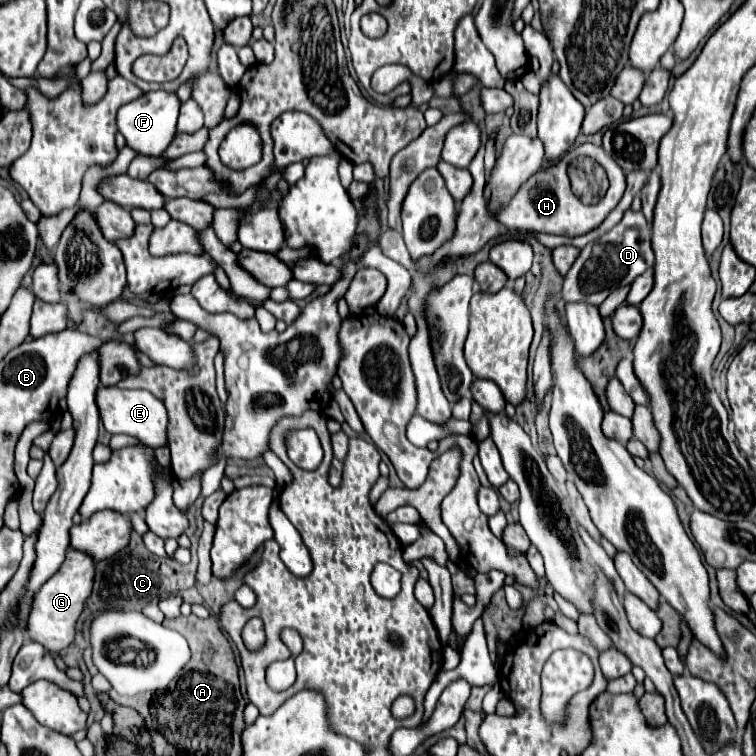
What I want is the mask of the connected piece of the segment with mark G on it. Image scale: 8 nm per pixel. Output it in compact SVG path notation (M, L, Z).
M74 548L66 554L66 562L34 596L34 608L28 616L28 636L44 644L50 652L60 652L68 648L76 638L76 624L84 610L84 604L92 592L92 580L96 576L96 560L86 552L76 552Z

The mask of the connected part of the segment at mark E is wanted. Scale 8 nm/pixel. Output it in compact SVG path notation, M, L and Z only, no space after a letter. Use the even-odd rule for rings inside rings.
M100 386L96 392L96 404L100 410L100 418L104 428L110 434L126 434L138 438L142 444L152 448L162 448L168 442L166 428L168 428L168 412L164 408L164 402L156 396L152 396L148 390L120 390L116 386L104 388Z

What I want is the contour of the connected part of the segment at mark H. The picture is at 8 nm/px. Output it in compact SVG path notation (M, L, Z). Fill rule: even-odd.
M582 144L578 148L572 148L566 152L566 156L552 168L548 170L540 170L536 172L520 190L518 194L510 200L510 204L506 208L502 208L496 218L498 222L502 222L506 228L516 228L516 230L534 230L534 232L544 232L544 234L562 234L562 236L580 236L584 232L590 232L592 228L600 226L604 222L604 218L616 208L616 204L620 202L622 194L626 190L626 176L622 172L622 168L600 148L594 144ZM576 156L590 156L594 158L598 164L602 166L610 166L610 188L606 192L606 196L596 204L596 206L586 206L582 204L570 188L570 180L568 180L568 164L576 158Z

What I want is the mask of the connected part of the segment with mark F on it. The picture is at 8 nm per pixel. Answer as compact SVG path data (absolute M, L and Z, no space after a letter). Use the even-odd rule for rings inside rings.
M158 90L158 92L146 92L138 100L132 100L124 104L118 110L118 130L126 138L126 144L136 150L138 154L146 156L160 156L168 148L168 142L176 136L176 122L180 112L180 98L174 92Z

